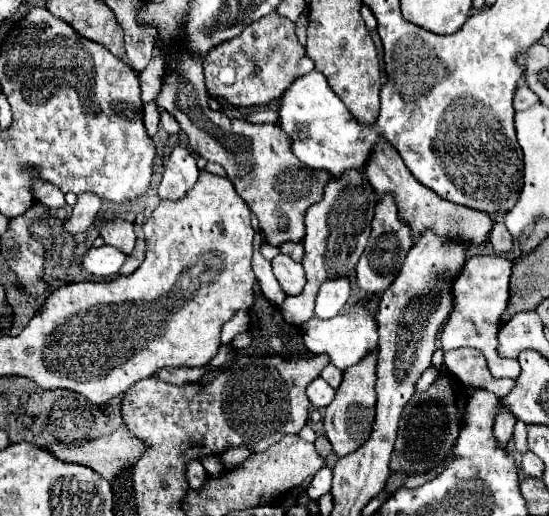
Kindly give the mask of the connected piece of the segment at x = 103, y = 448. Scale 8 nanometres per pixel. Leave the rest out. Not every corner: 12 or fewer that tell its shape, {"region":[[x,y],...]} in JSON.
{"region":[[120,428],[80,446],[46,450],[112,480],[142,458],[144,444]]}

